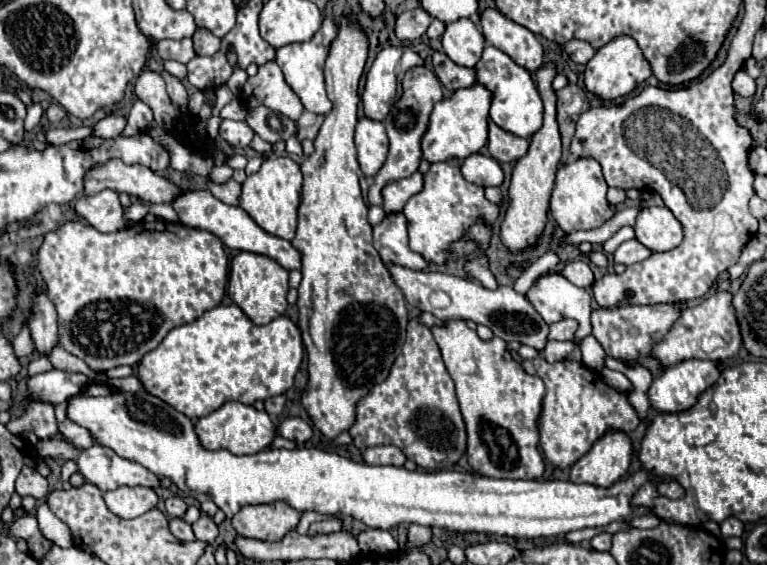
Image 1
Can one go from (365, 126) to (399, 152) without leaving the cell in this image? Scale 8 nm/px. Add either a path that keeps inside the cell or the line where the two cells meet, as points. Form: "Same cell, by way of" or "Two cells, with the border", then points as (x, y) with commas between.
Two cells, with the border (372, 181), (384, 165), (384, 162), (386, 162), (389, 152), (389, 138), (383, 122)

